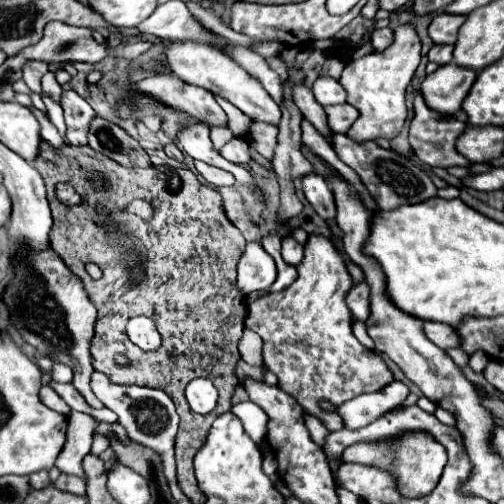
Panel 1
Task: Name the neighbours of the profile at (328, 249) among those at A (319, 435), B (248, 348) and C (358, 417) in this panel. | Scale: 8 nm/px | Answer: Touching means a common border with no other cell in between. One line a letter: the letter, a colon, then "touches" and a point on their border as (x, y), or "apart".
A: touches (320, 420)
B: touches (261, 341)
C: touches (346, 401)

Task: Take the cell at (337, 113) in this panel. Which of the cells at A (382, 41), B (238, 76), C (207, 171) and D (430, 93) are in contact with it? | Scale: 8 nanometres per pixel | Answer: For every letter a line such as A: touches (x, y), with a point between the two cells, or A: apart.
A: apart
B: apart
C: apart
D: apart

